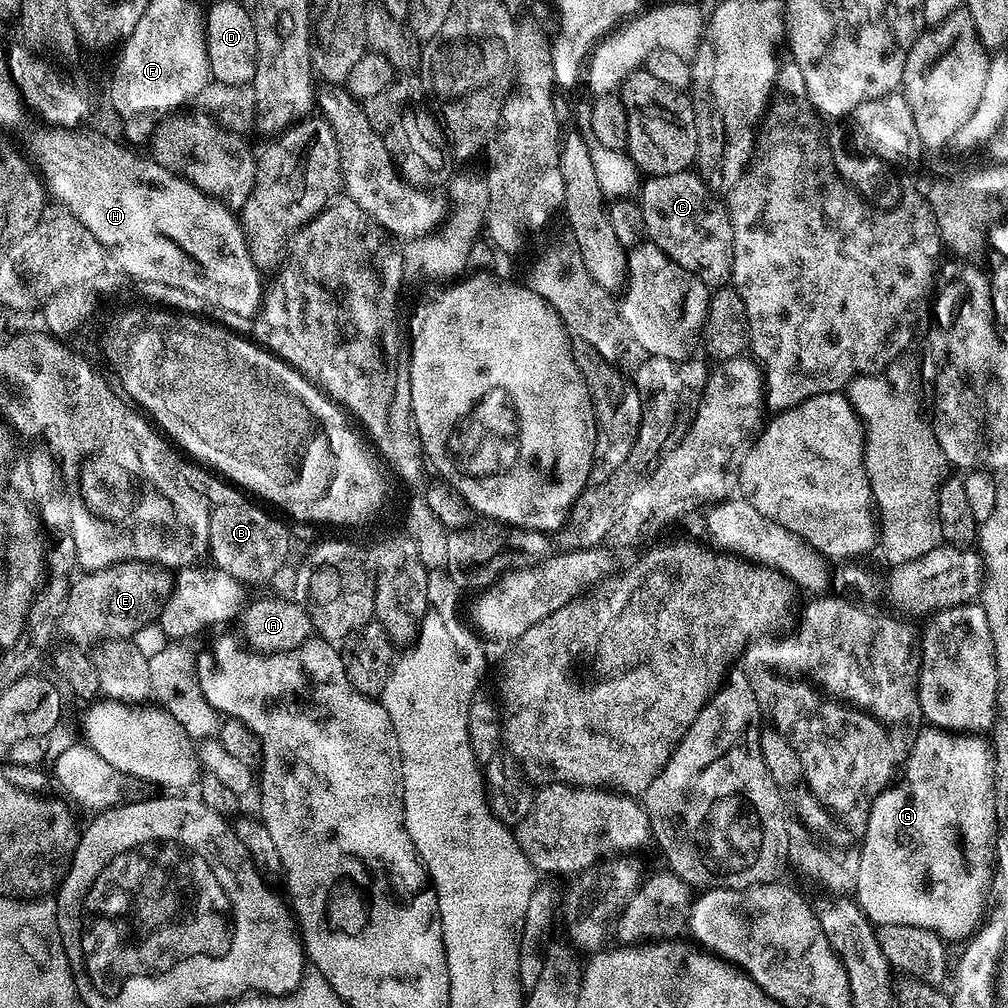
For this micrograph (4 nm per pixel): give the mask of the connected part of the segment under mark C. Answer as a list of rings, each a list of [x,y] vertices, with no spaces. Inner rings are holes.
[[[689,170],[687,172],[679,172],[678,174],[666,174],[665,176],[654,176],[645,179],[642,187],[638,192],[638,203],[642,210],[642,218],[646,222],[646,236],[651,243],[657,244],[659,248],[670,257],[674,262],[678,262],[678,266],[682,266],[682,270],[690,270],[690,274],[694,274],[694,278],[701,280],[703,284],[707,284],[709,289],[715,290],[725,287],[731,281],[732,267],[734,266],[734,226],[728,217],[727,207],[722,203],[715,191],[705,184],[704,180],[695,171]]]

